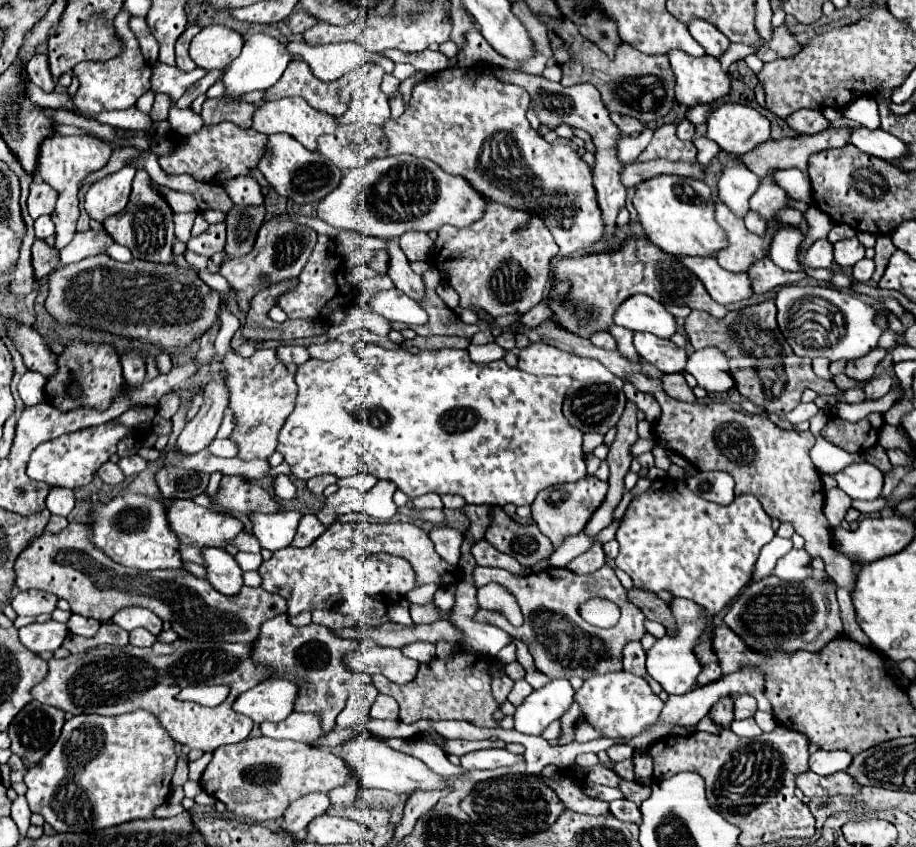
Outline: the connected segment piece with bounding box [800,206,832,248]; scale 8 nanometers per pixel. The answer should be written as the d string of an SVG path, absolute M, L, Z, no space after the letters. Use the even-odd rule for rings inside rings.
M810 206L804 214L806 214L806 220L808 220L810 230L808 230L808 236L806 236L806 240L802 242L800 248L808 246L808 244L814 242L816 238L826 238L828 232L830 232L830 228L832 228L832 220L830 220L830 216L824 214L822 210L818 210L816 206Z

